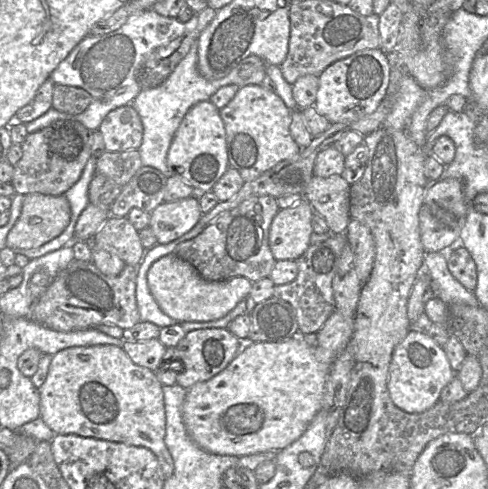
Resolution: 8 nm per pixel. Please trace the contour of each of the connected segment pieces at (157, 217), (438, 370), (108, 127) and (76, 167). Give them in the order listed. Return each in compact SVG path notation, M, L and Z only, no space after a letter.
M193 195L174 202L164 202L150 213L149 227L158 244L168 244L188 231L202 215L199 199Z
M411 330L395 347L388 372L387 388L392 402L407 413L422 413L439 400L443 388L456 376L447 355L427 333Z
M131 104L118 107L104 118L99 132L108 152L137 150L143 140L143 125Z
M61 119L49 126L28 133L21 144L22 157L14 166L11 184L16 194L64 195L80 178L91 157L91 131L72 119Z

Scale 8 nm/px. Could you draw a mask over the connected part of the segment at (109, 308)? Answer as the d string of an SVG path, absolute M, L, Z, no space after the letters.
M73 259L61 270L32 310L31 319L51 330L71 332L111 324L123 330L140 322L136 302L139 265L126 265L117 276L103 274L91 261Z

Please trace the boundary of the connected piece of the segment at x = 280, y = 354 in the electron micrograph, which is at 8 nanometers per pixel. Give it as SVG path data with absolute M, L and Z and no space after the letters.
M296 333L281 342L241 340L241 350L224 370L188 388L182 419L190 438L207 452L237 457L277 452L296 441L322 408L325 383L332 364L330 353L310 345L303 335Z

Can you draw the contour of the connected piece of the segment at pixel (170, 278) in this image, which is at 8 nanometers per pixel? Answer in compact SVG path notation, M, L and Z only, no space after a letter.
M174 253L161 257L151 265L147 272L147 283L160 309L177 323L220 319L241 300L245 300L252 287L252 282L242 276L223 281L206 280L192 264Z

